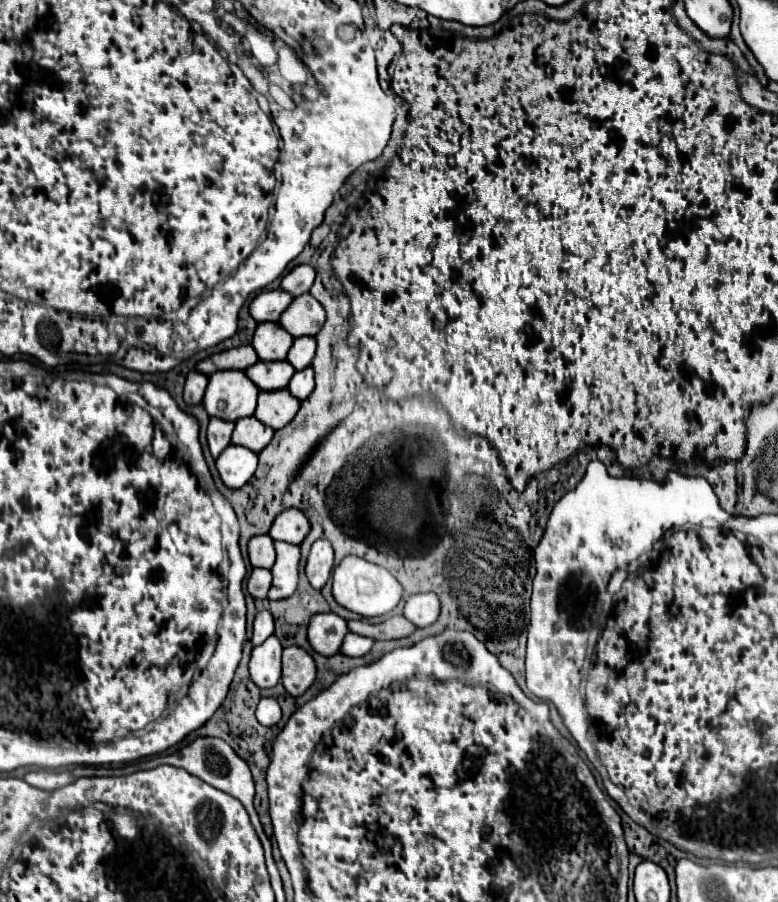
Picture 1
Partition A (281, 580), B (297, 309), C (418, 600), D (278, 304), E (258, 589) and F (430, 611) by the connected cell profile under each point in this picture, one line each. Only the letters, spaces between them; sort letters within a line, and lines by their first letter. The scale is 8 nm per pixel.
A
B
C F
D
E

